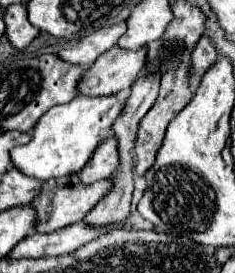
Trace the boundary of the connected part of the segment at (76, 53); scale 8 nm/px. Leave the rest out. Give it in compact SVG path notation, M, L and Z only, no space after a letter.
M120 21L112 27L102 27L102 29L94 31L92 35L84 37L82 41L78 41L74 47L62 49L58 55L60 55L60 59L64 59L68 63L92 65L104 51L108 51L110 47L114 47L118 43L118 39L124 35L124 31L126 31L126 21Z

